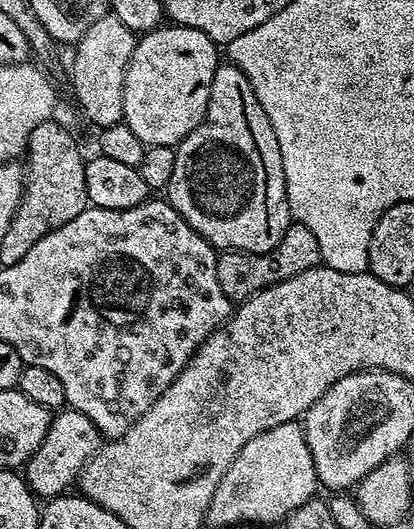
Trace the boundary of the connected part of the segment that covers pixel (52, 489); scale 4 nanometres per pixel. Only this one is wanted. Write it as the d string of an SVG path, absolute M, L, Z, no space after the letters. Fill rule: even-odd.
M72 407L59 411L51 419L48 434L44 434L44 442L40 442L36 454L32 454L24 466L24 479L30 485L30 491L38 498L53 498L73 489L82 468L98 453L103 443L102 433L96 430L88 414Z

